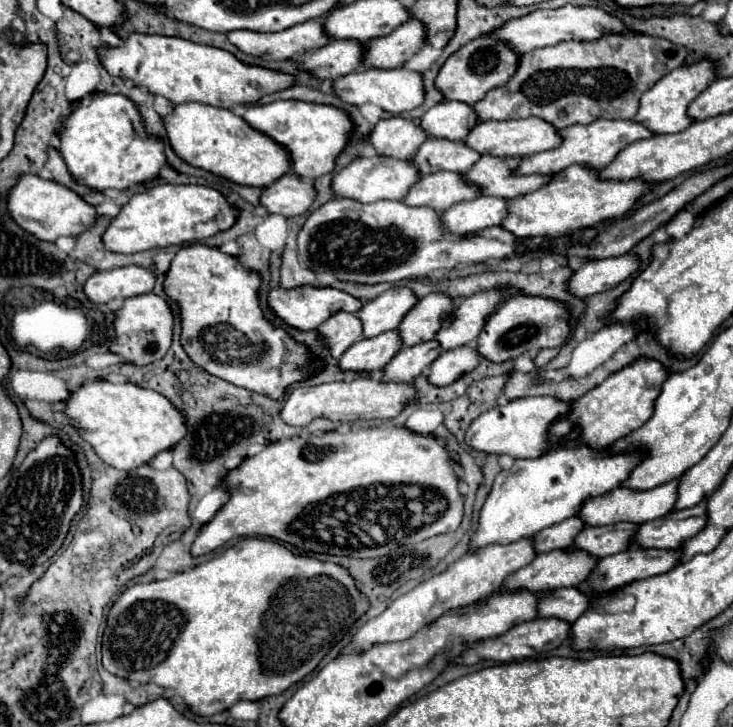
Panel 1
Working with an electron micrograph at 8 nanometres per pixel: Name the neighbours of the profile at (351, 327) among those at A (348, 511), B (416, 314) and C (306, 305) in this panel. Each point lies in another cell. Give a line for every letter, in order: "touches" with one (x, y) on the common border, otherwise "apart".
A: apart
B: apart
C: touches (334, 313)

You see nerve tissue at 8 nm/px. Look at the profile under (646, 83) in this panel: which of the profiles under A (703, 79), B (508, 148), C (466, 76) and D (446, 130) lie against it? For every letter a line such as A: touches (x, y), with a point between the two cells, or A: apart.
A: touches (652, 86)
B: touches (524, 117)
C: touches (501, 86)
D: touches (476, 113)

